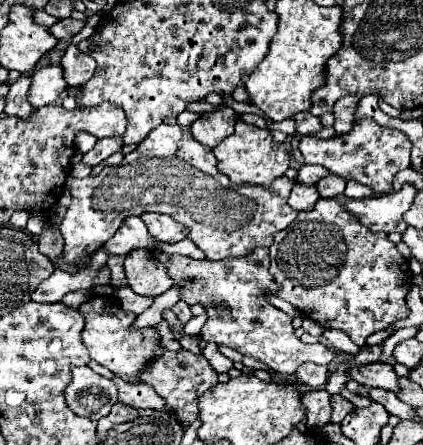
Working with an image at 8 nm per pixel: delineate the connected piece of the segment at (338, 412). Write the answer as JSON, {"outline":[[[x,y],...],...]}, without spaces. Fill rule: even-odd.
{"outline":[[[332,395],[332,413],[330,422],[335,424],[342,423],[342,419],[348,415],[348,413],[352,413],[352,411],[356,411],[356,407],[348,401],[348,399],[344,399],[342,395]]]}

